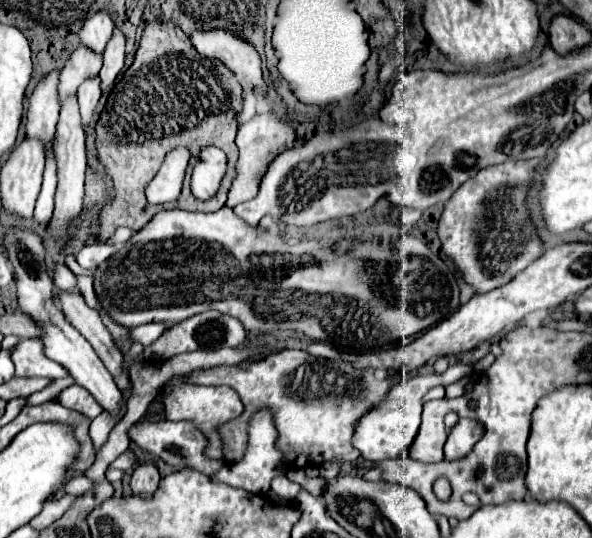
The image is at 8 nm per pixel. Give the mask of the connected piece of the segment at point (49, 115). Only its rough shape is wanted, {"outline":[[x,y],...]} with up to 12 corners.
{"outline":[[52,72],[30,96],[26,136],[44,150],[58,124],[56,84]]}

